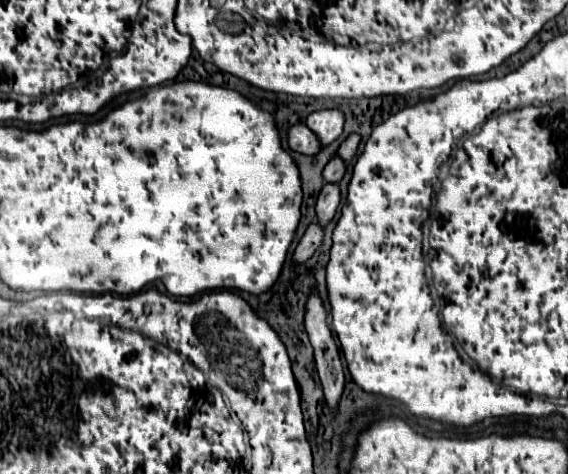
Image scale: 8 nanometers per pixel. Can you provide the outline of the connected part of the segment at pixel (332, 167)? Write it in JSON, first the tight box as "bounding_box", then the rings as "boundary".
{"bounding_box":[323,155,347,183],"boundary":[[[335,155],[327,165],[325,165],[325,171],[323,171],[323,177],[325,181],[333,181],[333,183],[339,183],[345,175],[345,169],[347,169],[347,161],[343,161],[339,155]]]}

